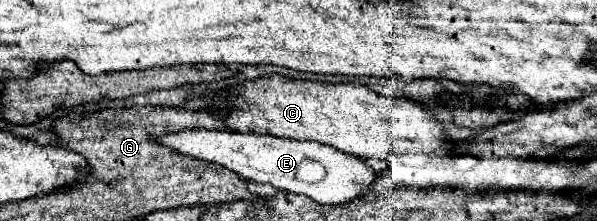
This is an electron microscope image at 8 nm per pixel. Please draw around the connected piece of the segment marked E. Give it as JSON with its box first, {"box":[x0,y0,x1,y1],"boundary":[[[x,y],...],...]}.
{"box":[155,129,375,205],"boundary":[[[183,129],[179,133],[157,135],[155,141],[183,155],[217,163],[233,173],[239,173],[247,181],[269,183],[279,191],[291,191],[311,197],[317,203],[343,205],[359,197],[375,179],[375,171],[365,165],[363,159],[337,151],[317,141],[297,141],[275,135],[237,133],[237,131],[207,131],[207,129]]]}

